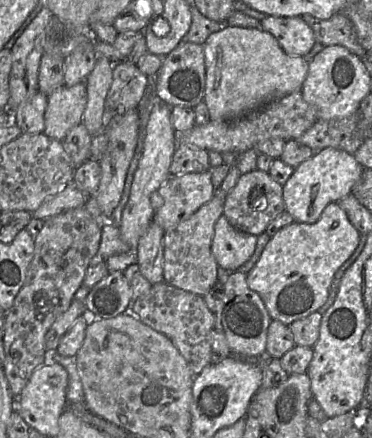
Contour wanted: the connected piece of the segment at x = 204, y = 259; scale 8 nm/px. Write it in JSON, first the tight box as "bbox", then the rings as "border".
{"bbox":[164,190,227,297],"border":[[[215,190],[213,198],[202,205],[175,229],[164,232],[164,283],[204,297],[216,284],[218,264],[212,253],[214,226],[223,215],[227,193]]]}

